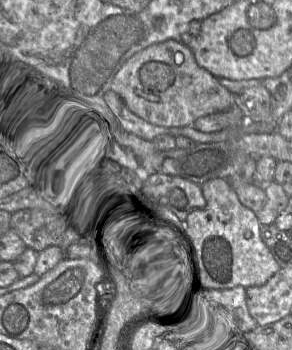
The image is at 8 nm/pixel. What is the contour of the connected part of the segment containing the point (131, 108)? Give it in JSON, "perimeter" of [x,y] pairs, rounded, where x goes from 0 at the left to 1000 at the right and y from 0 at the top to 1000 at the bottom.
{"perimeter":[[[579,114],[558,123],[521,129],[483,149],[469,151],[445,171],[438,171],[411,200],[394,211],[384,231],[366,243],[366,254],[346,277],[346,291],[363,297],[377,311],[387,329],[425,357],[435,369],[459,377],[486,377],[486,383],[531,383],[531,391],[541,386],[582,383],[582,366],[613,366],[613,363],[647,363],[675,340],[747,323],[767,320],[795,303],[795,269],[747,234],[747,226],[729,220],[716,206],[685,194],[654,166],[644,166],[630,151],[606,143],[599,134],[582,131],[599,129],[599,117]]]}

